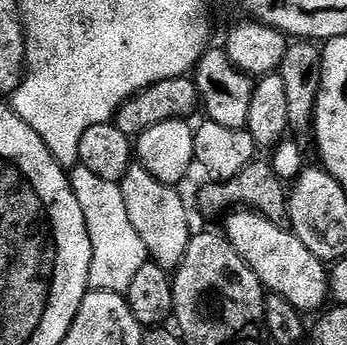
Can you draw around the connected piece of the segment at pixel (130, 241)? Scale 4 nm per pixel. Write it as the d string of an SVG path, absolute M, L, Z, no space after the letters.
M79 165L78 180L73 183L74 192L77 194L80 206L84 210L86 225L90 227L90 236L94 246L92 256L92 266L90 267L90 288L99 292L120 292L126 294L132 286L133 278L144 272L148 264L148 253L146 250L146 241L143 240L141 232L134 224L130 214L130 207L126 205L126 199L122 193L122 187L119 183L108 182L94 174L87 167Z

